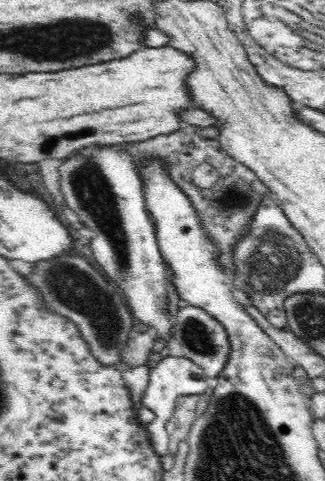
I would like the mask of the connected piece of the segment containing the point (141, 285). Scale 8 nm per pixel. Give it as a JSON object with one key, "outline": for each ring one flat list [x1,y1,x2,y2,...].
{"outline":[[92,145,92,148,81,148,74,155,64,159,59,168,59,173,60,190,64,195,64,200,66,201,65,205,68,206,67,208,74,210,74,212,78,214,78,218,81,220,81,222,83,222,83,224,86,224,88,228,92,228,92,230,94,230,94,238,90,240,90,246,92,246,92,252,94,252,93,255,95,256,98,264,100,264,100,266,102,266,102,268,108,274,110,280,114,280,114,282,118,284,118,288,122,290,121,294,123,295,123,298,126,299,126,302,128,302,130,311,133,314,138,326,140,326,140,330,142,330,142,326,144,326,144,329,147,326,152,326,152,328,156,328,158,331,158,338,169,339,171,337,171,330,173,329,173,314,175,313,175,309,172,307,171,302,168,301,166,290,168,290,168,282,171,282,172,284,172,277,166,273,163,265,164,258,160,257,161,252,157,245,154,224,146,209,142,175,140,175,140,171,137,170,136,160,133,160,133,158,125,150,120,150,118,148,116,148,116,150,114,150,114,148,104,148,104,145]]}

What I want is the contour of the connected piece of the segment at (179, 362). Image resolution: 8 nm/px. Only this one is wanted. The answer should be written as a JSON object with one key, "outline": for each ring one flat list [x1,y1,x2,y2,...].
{"outline":[[166,356,161,358,156,364,152,364,148,372,148,386,144,390,141,398,141,405,150,407,154,412,155,418,148,424,143,424,149,436,150,445,156,453,168,455,168,434,165,429,166,422,173,414,176,398,184,394,202,394,209,389,210,378,204,374,204,371,192,360,188,360,182,356]]}

